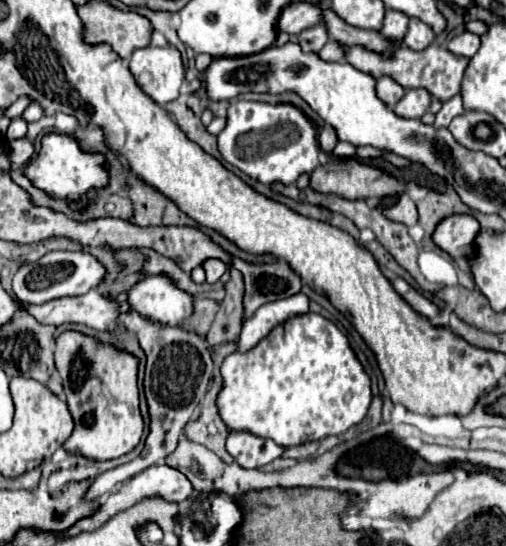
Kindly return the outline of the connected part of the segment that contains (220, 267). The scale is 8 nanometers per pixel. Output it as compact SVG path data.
M206 258L202 268L206 270L206 282L218 282L220 276L226 272L226 264L218 258Z

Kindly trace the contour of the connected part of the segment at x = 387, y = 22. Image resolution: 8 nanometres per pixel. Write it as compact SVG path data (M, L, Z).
M386 10L380 36L396 44L396 42L402 42L402 38L406 36L406 30L408 30L408 16L400 14L398 10Z

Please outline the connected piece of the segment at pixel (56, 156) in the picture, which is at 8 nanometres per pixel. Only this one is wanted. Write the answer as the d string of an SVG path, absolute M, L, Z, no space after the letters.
M50 134L42 140L42 150L40 154L34 158L34 162L30 162L24 170L24 174L42 190L46 190L48 194L56 196L56 198L66 198L70 194L78 194L82 196L82 200L72 202L72 208L80 208L82 204L86 204L86 192L88 190L96 190L108 184L108 174L102 168L104 158L100 154L88 154L82 152L78 148L78 142L70 136L62 136L62 134Z

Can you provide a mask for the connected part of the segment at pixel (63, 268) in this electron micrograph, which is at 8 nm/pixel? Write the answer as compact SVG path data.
M48 252L34 264L24 264L18 268L12 288L20 302L24 304L46 304L64 296L80 296L90 288L96 288L104 280L102 264L88 252Z

